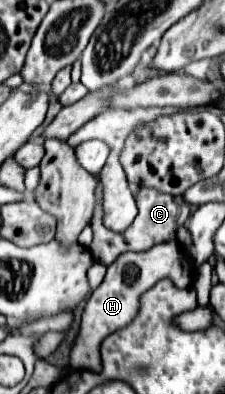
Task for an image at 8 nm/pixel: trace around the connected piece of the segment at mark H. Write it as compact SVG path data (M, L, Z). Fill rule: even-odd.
M177 240L155 244L153 248L145 252L121 254L107 268L105 280L101 282L99 288L93 290L83 310L81 330L70 351L70 367L75 370L99 372L101 370L101 356L99 356L101 342L115 330L121 330L135 320L135 316L139 314L141 294L145 294L149 288L153 288L153 284L157 284L163 278L169 278L177 288L189 288L193 282L193 266L189 264L185 248L181 248Z

